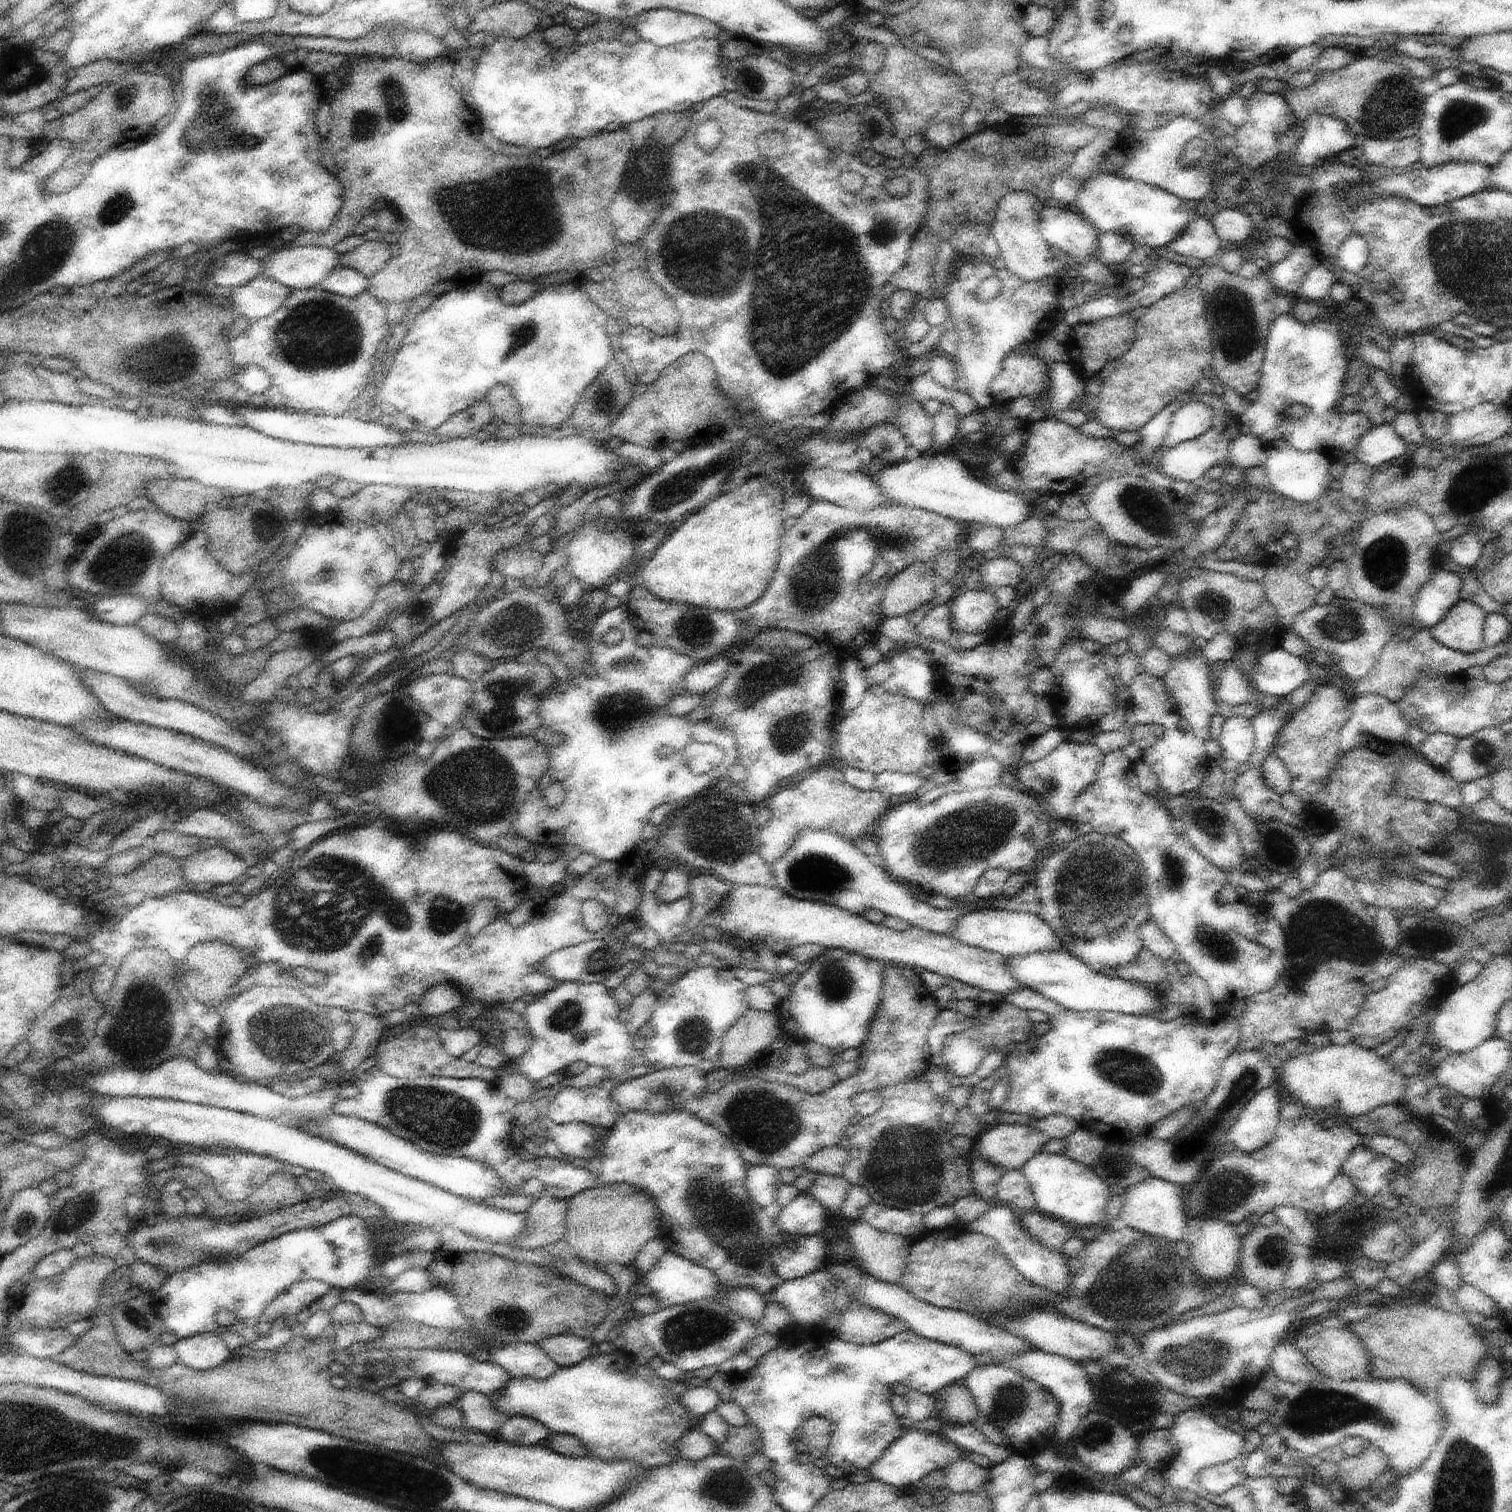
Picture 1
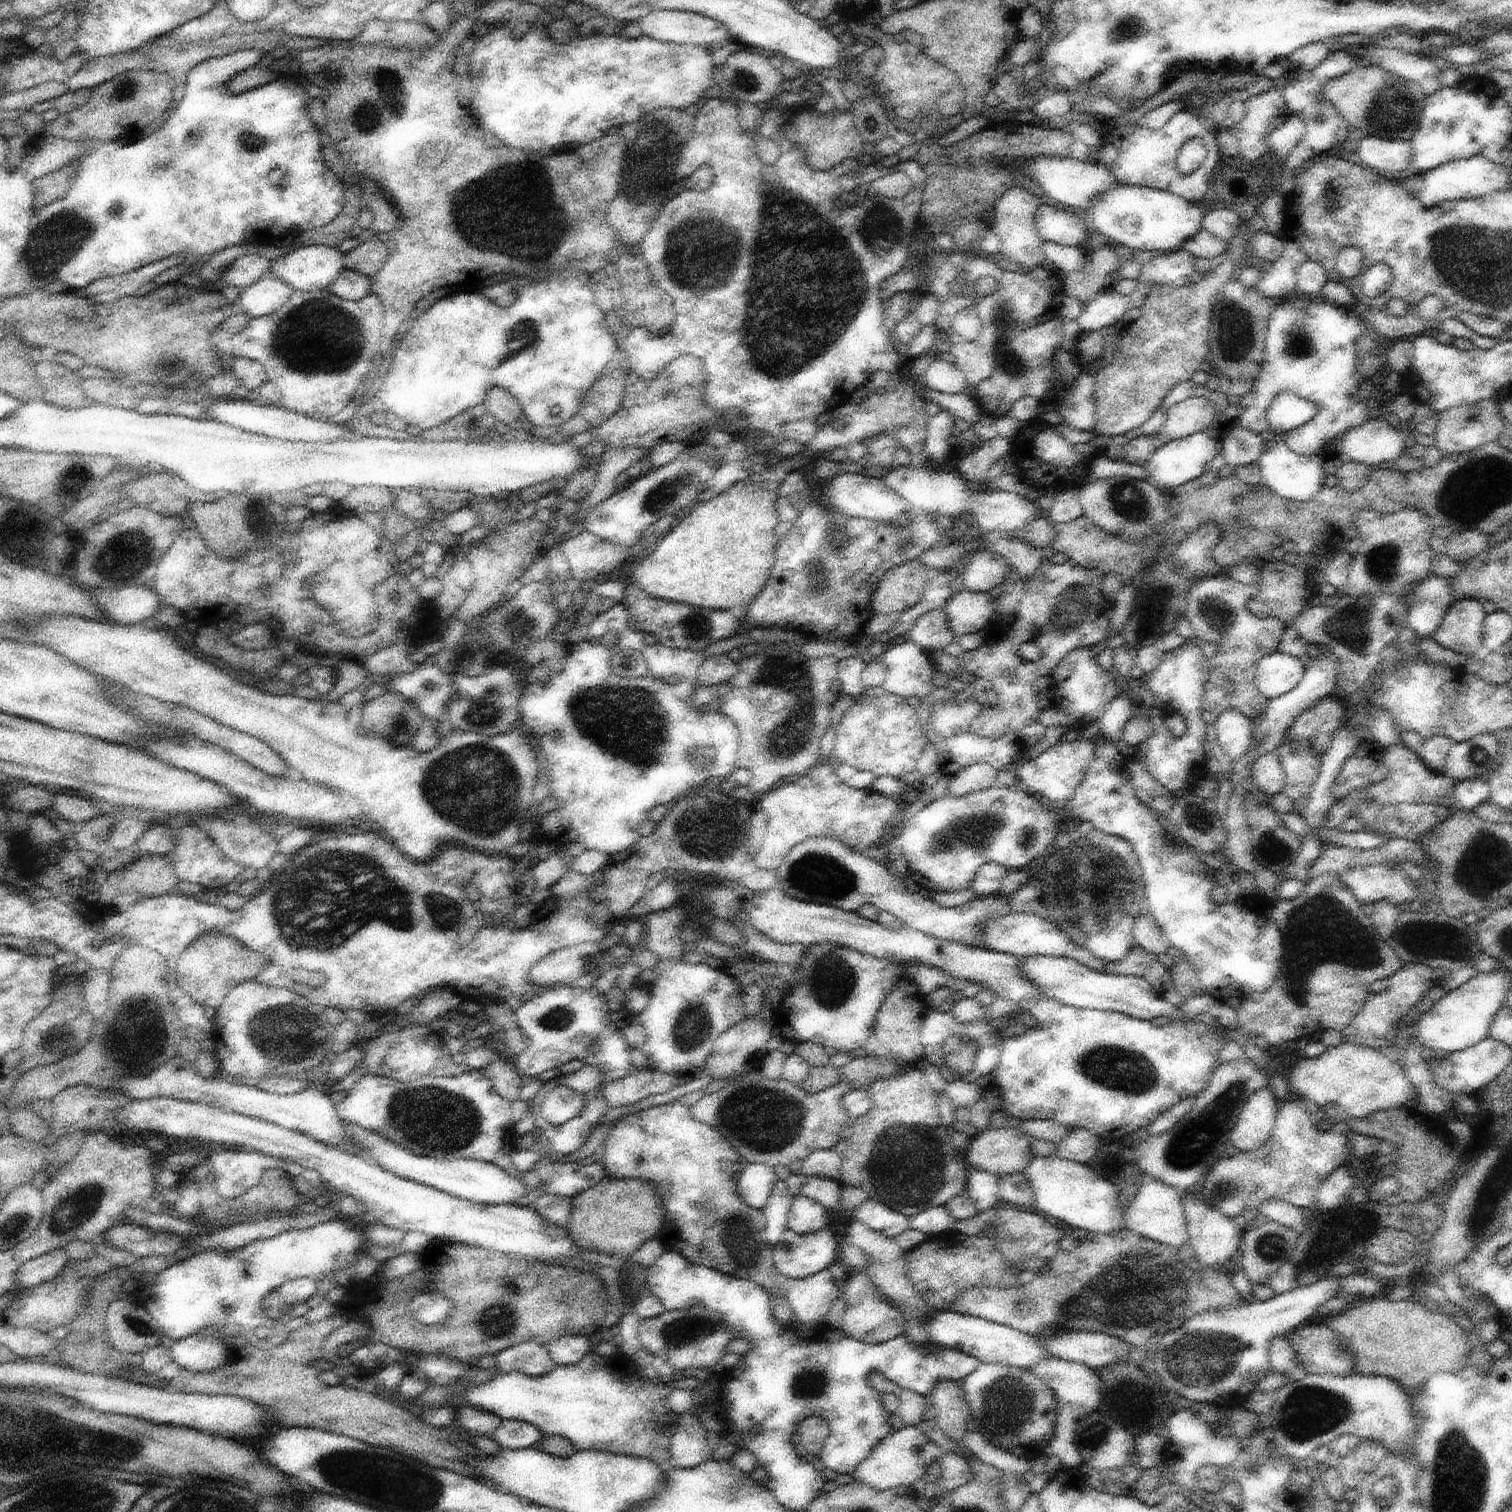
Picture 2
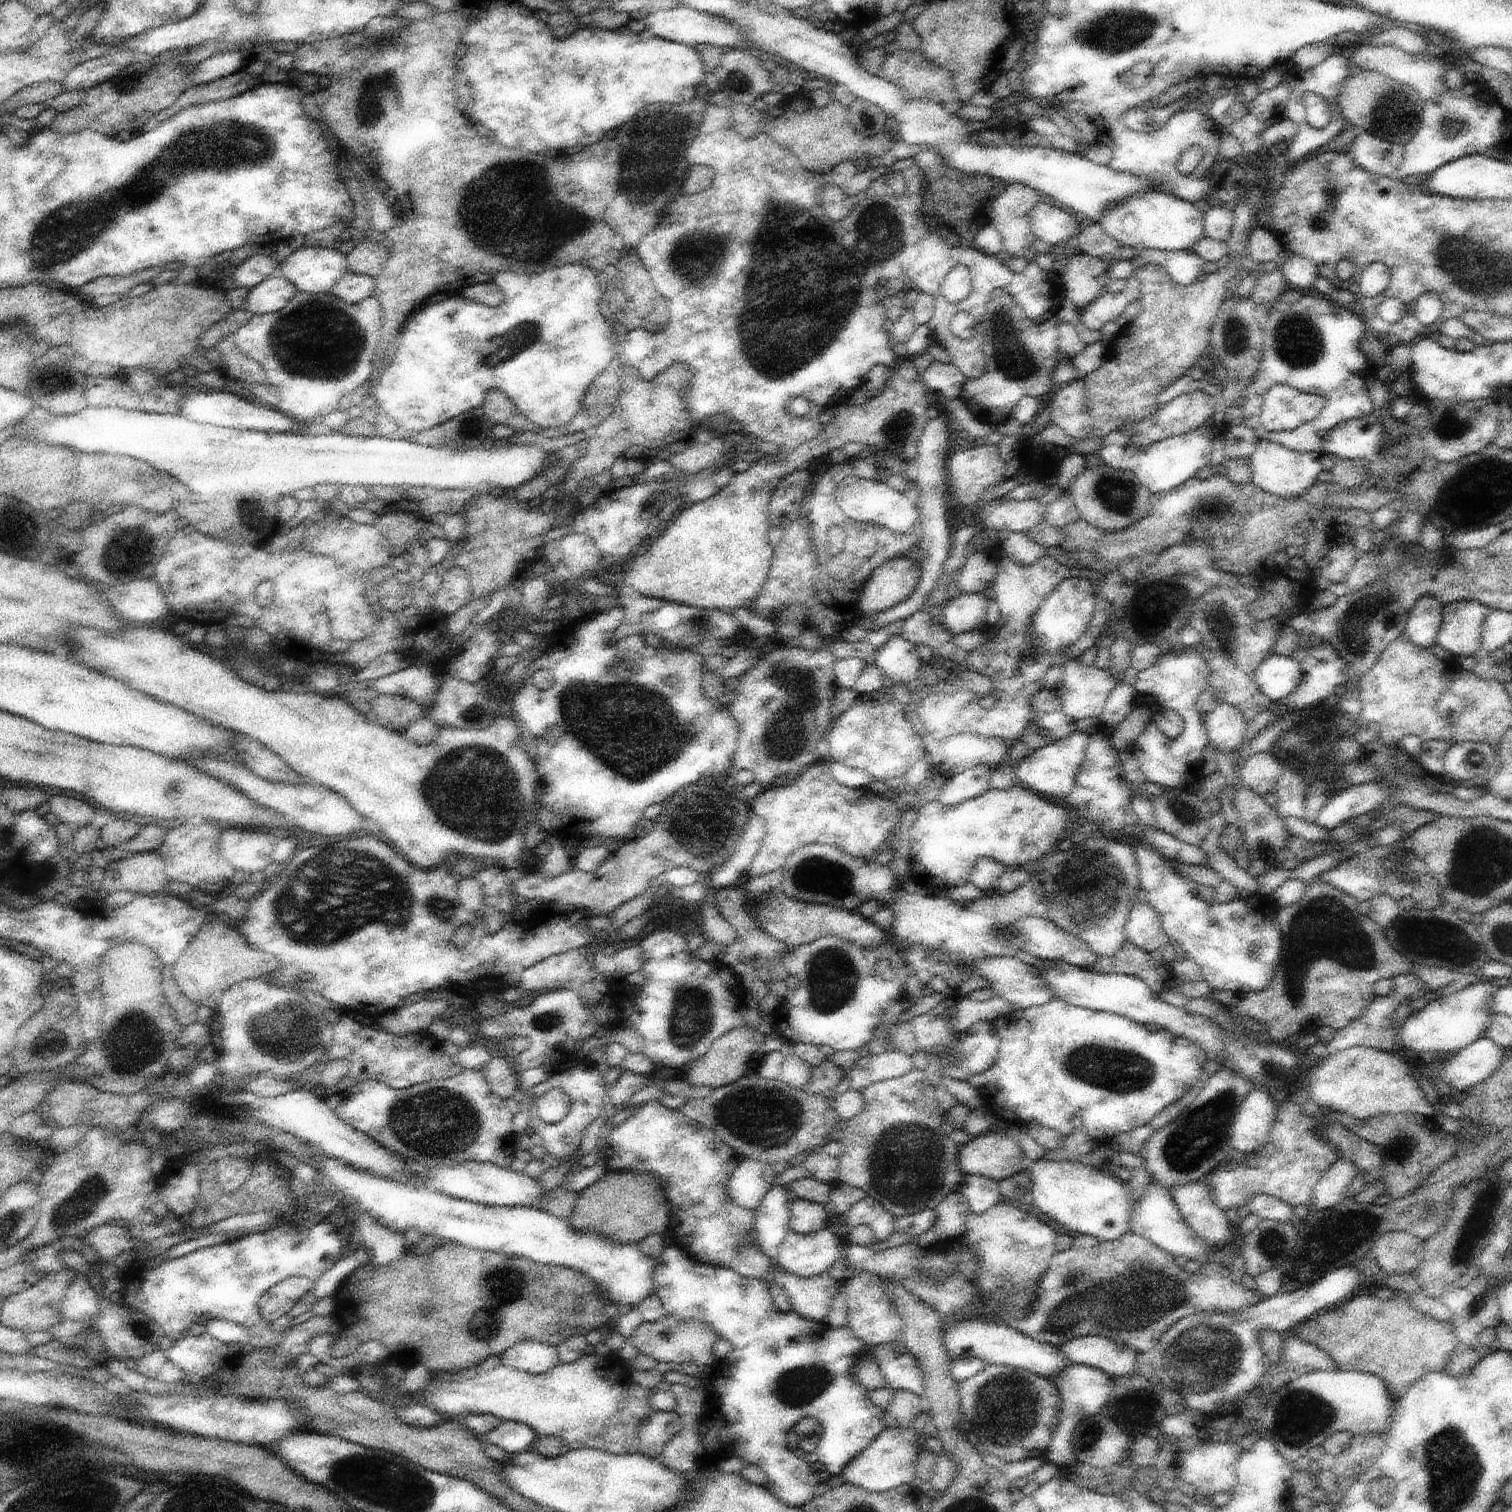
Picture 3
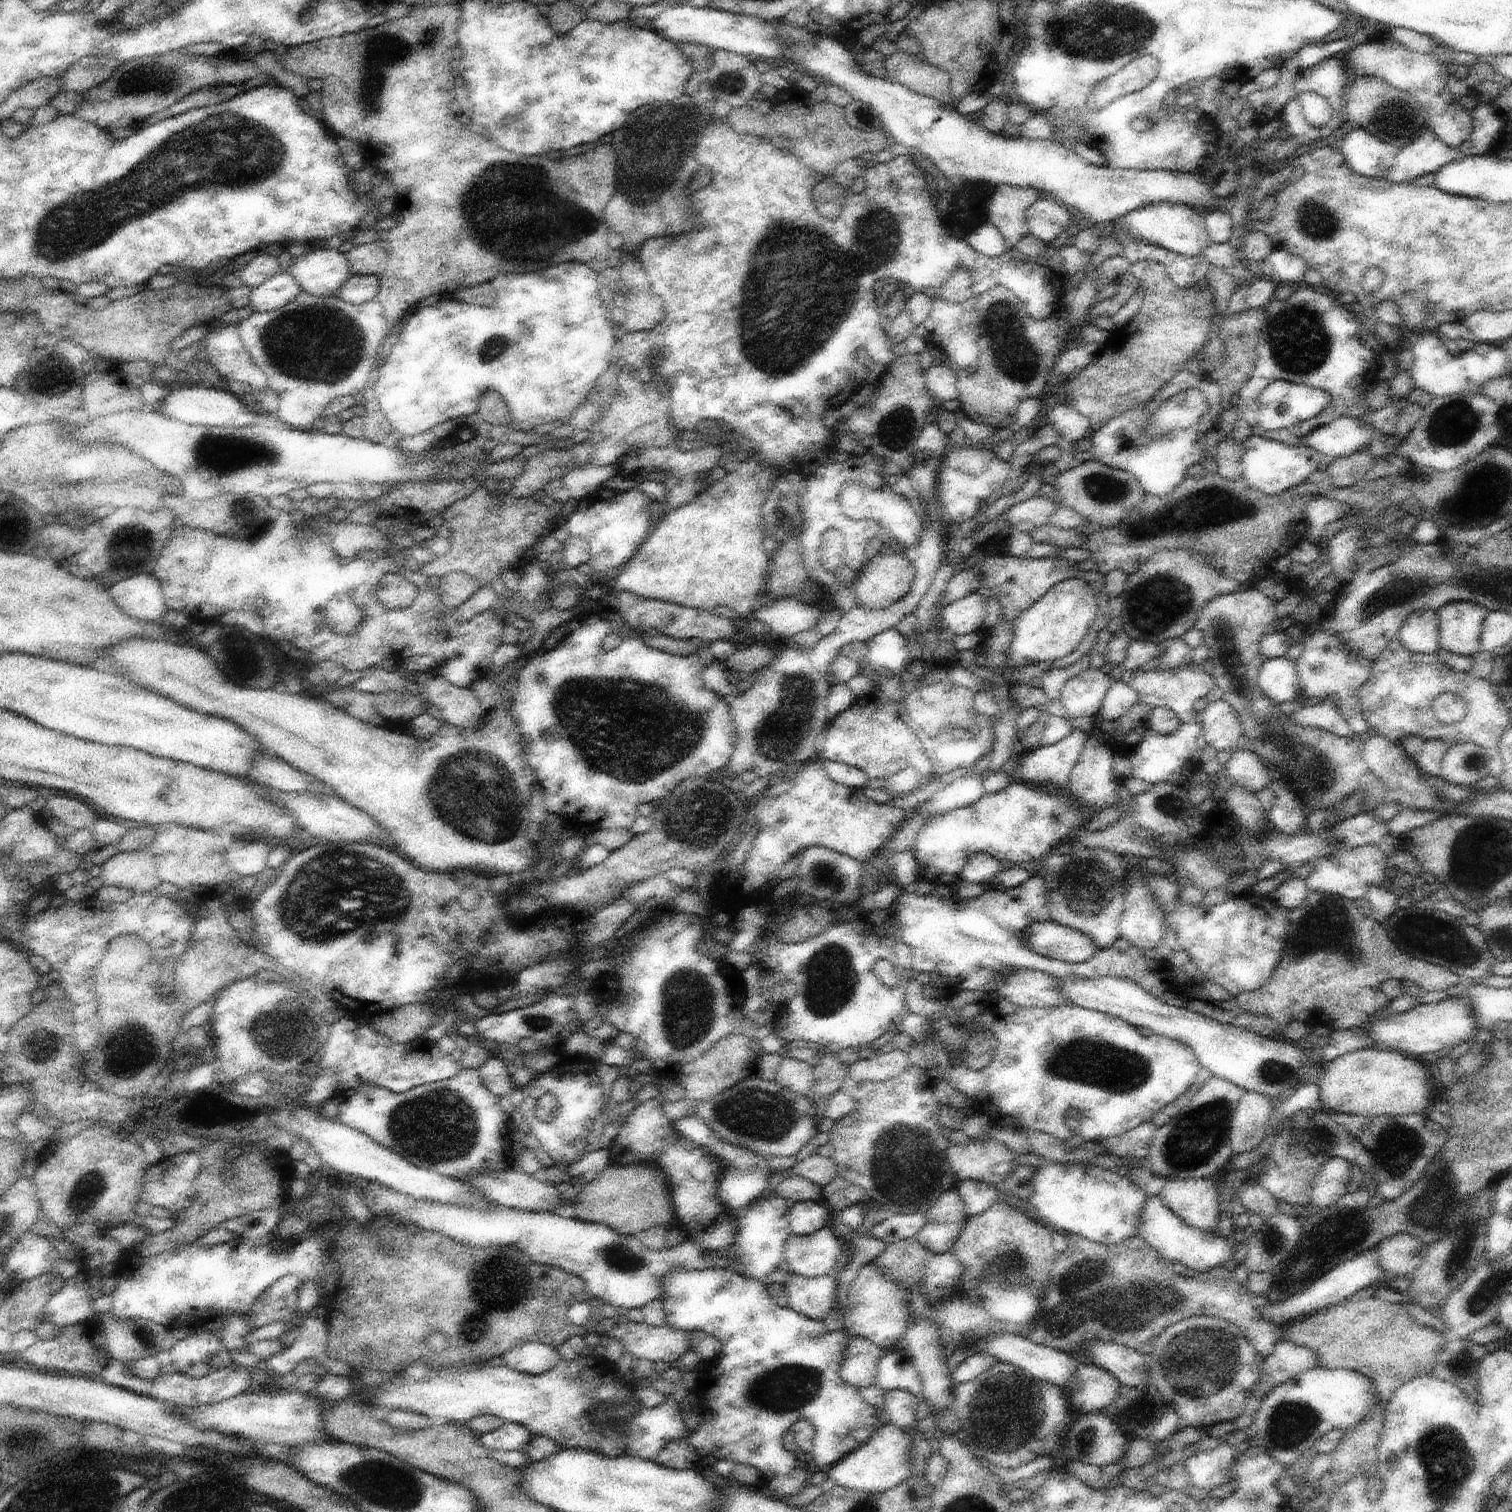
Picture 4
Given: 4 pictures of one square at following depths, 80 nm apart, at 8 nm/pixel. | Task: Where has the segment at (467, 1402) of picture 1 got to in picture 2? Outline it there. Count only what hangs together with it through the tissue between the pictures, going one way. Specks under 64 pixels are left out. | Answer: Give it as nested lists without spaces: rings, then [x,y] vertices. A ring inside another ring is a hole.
[[[461,1405],[457,1413],[457,1426],[462,1426],[460,1429],[467,1433],[470,1432],[472,1436],[491,1438],[503,1420],[500,1416],[496,1416],[496,1414],[488,1412],[488,1410],[476,1408],[476,1406]]]

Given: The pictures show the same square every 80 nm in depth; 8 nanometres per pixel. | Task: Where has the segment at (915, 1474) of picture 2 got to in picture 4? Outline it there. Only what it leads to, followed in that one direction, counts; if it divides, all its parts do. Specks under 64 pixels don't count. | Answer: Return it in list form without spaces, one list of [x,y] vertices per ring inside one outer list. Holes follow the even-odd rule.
[[[890,1422],[878,1428],[854,1452],[840,1458],[838,1464],[834,1464],[830,1470],[826,1470],[826,1476],[844,1488],[866,1493],[886,1492],[886,1490],[891,1490],[904,1482],[908,1482],[908,1479],[911,1478],[913,1462],[911,1449],[912,1440],[910,1436],[904,1432],[904,1429]]]

